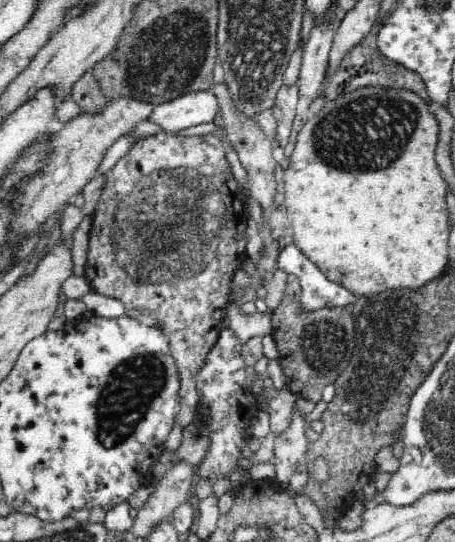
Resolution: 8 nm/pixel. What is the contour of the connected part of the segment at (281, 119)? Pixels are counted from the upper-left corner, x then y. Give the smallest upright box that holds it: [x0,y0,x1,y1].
[271,81,299,147]

